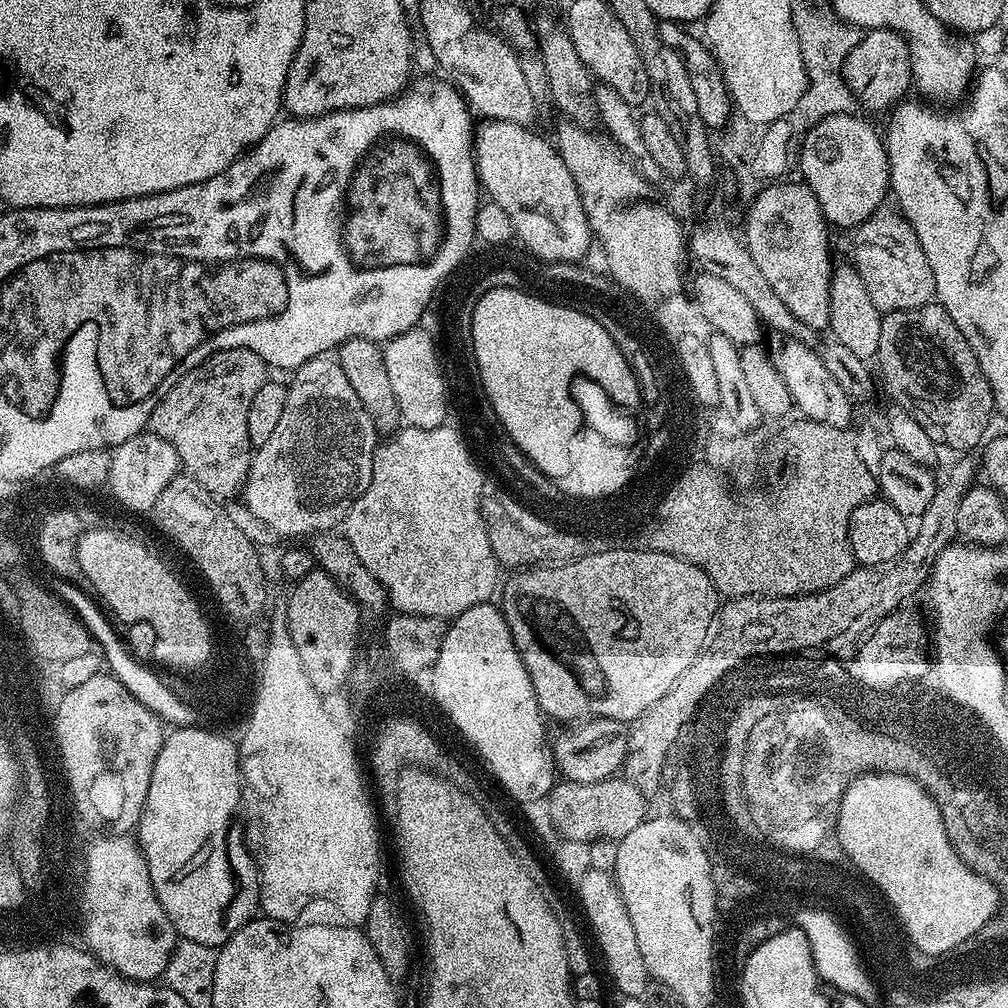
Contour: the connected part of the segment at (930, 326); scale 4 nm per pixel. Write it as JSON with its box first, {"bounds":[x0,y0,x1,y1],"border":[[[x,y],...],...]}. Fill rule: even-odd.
{"bounds":[875,302,994,454],"border":[[[938,302],[923,304],[914,310],[887,313],[882,319],[882,335],[878,337],[875,359],[880,360],[878,376],[884,379],[884,386],[892,395],[891,403],[909,412],[941,449],[953,448],[953,453],[968,454],[981,447],[982,441],[989,435],[988,423],[994,413],[990,382],[986,374],[982,374],[978,358],[974,358],[970,342],[966,342],[962,330],[954,326],[954,318],[950,318]]]}

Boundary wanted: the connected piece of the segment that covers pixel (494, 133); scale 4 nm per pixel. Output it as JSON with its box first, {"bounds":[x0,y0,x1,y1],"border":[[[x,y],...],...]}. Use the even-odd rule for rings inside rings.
{"bounds":[474,119,594,262],"border":[[[485,119],[480,125],[474,132],[476,174],[487,199],[506,210],[515,239],[520,239],[532,251],[529,253],[540,262],[583,261],[588,246],[594,242],[592,227],[588,225],[574,178],[570,170],[566,170],[566,162],[562,162],[562,158],[556,153],[553,141],[543,140],[538,133],[531,132],[532,128],[527,124]]]}

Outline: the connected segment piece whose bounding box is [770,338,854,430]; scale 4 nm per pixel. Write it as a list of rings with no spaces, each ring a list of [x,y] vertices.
[[[780,338],[777,341],[776,345],[771,345],[770,355],[782,382],[786,382],[786,390],[790,390],[795,411],[806,420],[822,422],[835,428],[851,429],[853,397],[842,390],[842,386],[838,386],[838,378],[834,378],[830,370],[826,370],[820,352],[808,348],[812,346],[802,340]]]

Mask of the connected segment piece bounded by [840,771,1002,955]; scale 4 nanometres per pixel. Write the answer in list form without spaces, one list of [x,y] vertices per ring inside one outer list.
[[[865,772],[865,778],[852,786],[841,813],[841,839],[853,859],[880,887],[887,889],[900,914],[907,921],[920,949],[942,955],[978,933],[1001,909],[1002,895],[994,883],[976,873],[956,853],[943,826],[942,814],[926,788],[900,773]]]

